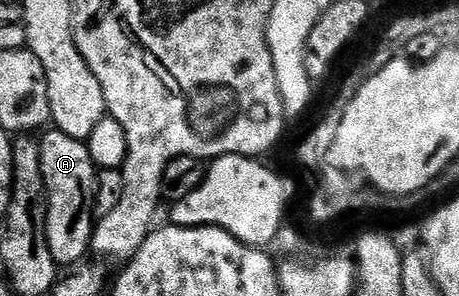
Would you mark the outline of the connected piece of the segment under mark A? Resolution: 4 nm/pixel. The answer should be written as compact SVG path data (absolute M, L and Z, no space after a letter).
M56 128L45 133L40 135L39 141L45 193L49 199L47 244L58 267L72 267L84 259L81 257L85 253L90 253L93 244L99 168L93 163L85 142L75 140Z

